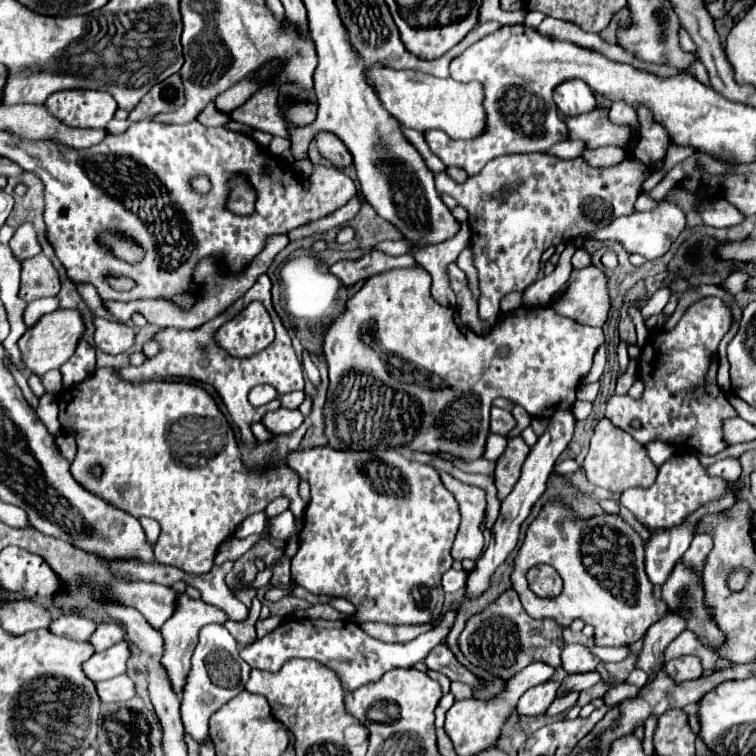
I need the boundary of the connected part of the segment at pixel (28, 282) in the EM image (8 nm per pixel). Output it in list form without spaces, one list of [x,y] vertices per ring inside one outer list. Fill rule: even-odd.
[[[44,253],[24,259],[22,283],[20,283],[20,293],[18,293],[20,299],[30,303],[40,297],[58,295],[58,291],[60,291],[58,271],[54,269],[54,265]]]

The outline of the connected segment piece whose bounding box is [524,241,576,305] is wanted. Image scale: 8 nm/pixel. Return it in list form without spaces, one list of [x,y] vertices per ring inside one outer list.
[[[568,241],[562,255],[560,255],[560,261],[554,269],[554,273],[538,279],[538,283],[532,283],[532,287],[528,287],[524,291],[524,305],[548,305],[552,295],[556,291],[562,289],[562,285],[568,281],[570,277],[570,271],[572,271],[572,255],[576,251],[576,245],[574,241]]]

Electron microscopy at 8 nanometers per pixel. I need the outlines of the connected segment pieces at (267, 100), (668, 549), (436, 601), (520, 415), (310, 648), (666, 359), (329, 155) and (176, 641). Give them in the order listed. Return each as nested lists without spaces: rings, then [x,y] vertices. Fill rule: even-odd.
[[[268,83],[264,89],[256,91],[244,105],[236,107],[228,113],[230,121],[238,121],[250,125],[252,129],[262,129],[270,135],[278,135],[290,139],[288,127],[278,113],[278,83]]]
[[[720,499],[720,503],[712,503],[712,507],[708,507],[708,511],[696,511],[696,515],[692,515],[692,519],[686,519],[680,527],[672,527],[672,529],[654,533],[652,539],[646,543],[648,579],[652,579],[654,585],[664,585],[668,581],[672,569],[684,555],[684,551],[690,547],[696,523],[704,515],[722,511],[726,507],[732,507],[734,503],[736,503],[734,499]]]
[[[322,445],[322,447],[310,447],[310,449],[296,449],[288,453],[288,465],[300,473],[302,479],[306,479],[312,487],[312,497],[310,503],[306,507],[304,513],[304,529],[300,533],[300,547],[296,551],[296,555],[292,557],[292,579],[296,585],[304,587],[306,591],[314,593],[314,595],[330,595],[330,597],[344,597],[348,601],[352,601],[358,611],[356,611],[356,619],[358,621],[384,621],[384,623],[434,623],[434,619],[438,619],[442,615],[442,603],[444,603],[444,591],[440,585],[442,575],[452,567],[452,541],[456,537],[458,525],[460,525],[460,513],[458,513],[458,503],[454,499],[454,495],[442,485],[438,471],[430,465],[422,465],[422,463],[414,463],[408,461],[406,457],[402,457],[398,451],[394,451],[394,455],[380,455],[380,451],[336,451],[330,445]]]
[[[514,407],[512,409],[512,415],[514,415],[514,419],[516,419],[516,427],[510,431],[510,435],[508,435],[508,439],[512,439],[512,437],[518,437],[528,425],[530,425],[530,421],[532,421],[532,417],[522,409],[522,407]]]
[[[454,603],[450,611],[442,615],[442,621],[436,623],[428,633],[418,635],[406,643],[384,643],[380,639],[370,637],[364,633],[356,623],[348,621],[322,621],[322,619],[290,619],[284,621],[280,627],[270,631],[266,637],[250,643],[248,647],[240,649],[240,657],[252,667],[262,671],[280,671],[280,667],[288,659],[316,659],[334,671],[338,671],[344,689],[354,691],[366,683],[378,681],[386,671],[396,667],[414,667],[418,661],[424,661],[428,651],[440,645],[452,629],[456,613],[460,611],[460,603]]]
[[[704,297],[686,309],[672,331],[652,333],[640,355],[640,379],[646,383],[644,395],[640,399],[612,395],[606,403],[606,417],[644,445],[656,439],[672,445],[686,443],[702,451],[702,455],[716,455],[726,449],[722,425],[738,413],[728,403],[724,391],[720,391],[716,371],[718,343],[728,333],[730,323],[732,313],[724,301],[718,297]],[[634,419],[642,423],[640,429],[630,425]]]
[[[320,133],[316,137],[318,151],[324,159],[328,159],[336,169],[346,169],[352,165],[352,155],[346,145],[332,133]]]
[[[178,593],[174,615],[160,629],[164,635],[164,655],[160,661],[164,663],[164,667],[168,667],[168,675],[172,675],[172,687],[176,687],[176,691],[180,691],[180,687],[184,687],[184,675],[188,675],[190,657],[192,657],[194,647],[196,647],[198,631],[204,625],[214,623],[214,621],[224,623],[224,621],[228,621],[228,615],[220,607],[214,607],[202,599],[192,599],[186,593]]]

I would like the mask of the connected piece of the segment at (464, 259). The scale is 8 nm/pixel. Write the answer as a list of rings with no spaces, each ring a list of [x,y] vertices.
[[[469,243],[466,248],[461,252],[456,260],[458,267],[463,270],[468,277],[470,288],[476,300],[479,299],[480,291],[478,288],[477,270],[473,265],[472,247]]]

